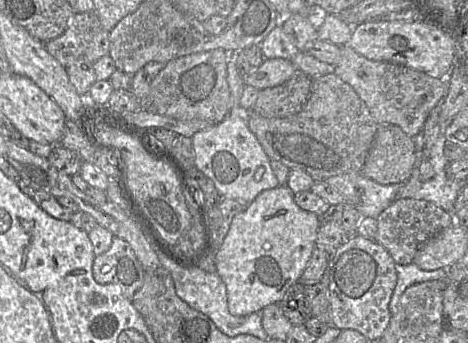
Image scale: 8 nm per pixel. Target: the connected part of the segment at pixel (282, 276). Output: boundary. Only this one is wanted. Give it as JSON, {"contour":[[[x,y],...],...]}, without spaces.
{"contour":[[[278,185],[276,188],[263,190],[247,205],[244,211],[233,217],[228,233],[215,254],[216,273],[221,277],[226,285],[228,310],[232,315],[247,316],[254,312],[261,311],[264,307],[272,303],[279,303],[288,288],[300,280],[316,245],[317,232],[320,227],[320,216],[313,212],[301,209],[294,201],[294,194],[295,193],[293,193],[293,191],[286,185]]]}

